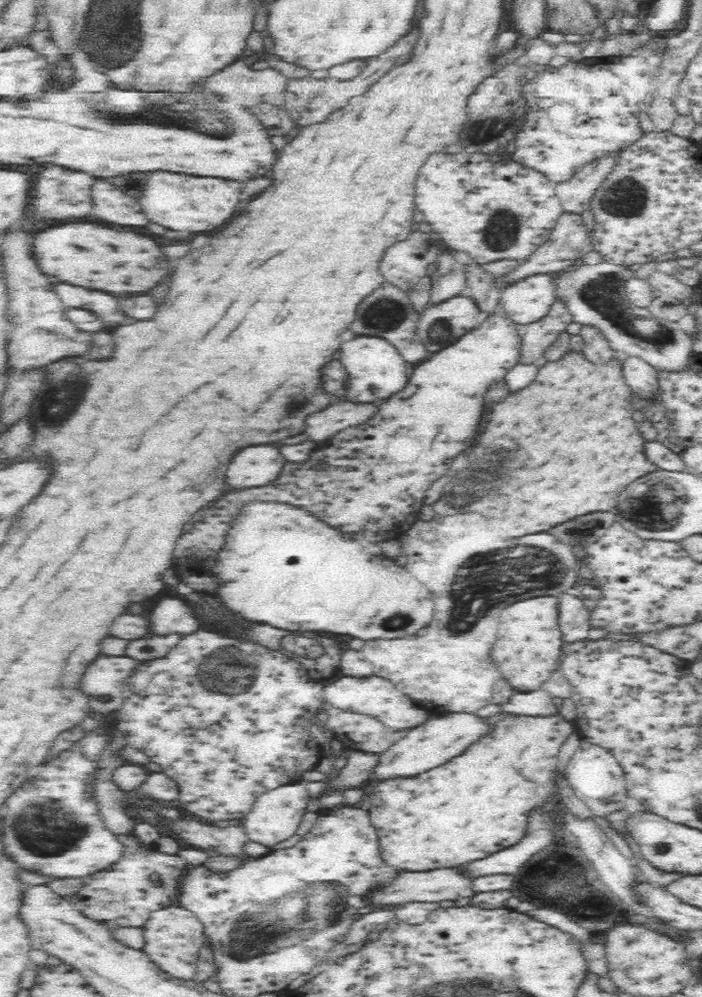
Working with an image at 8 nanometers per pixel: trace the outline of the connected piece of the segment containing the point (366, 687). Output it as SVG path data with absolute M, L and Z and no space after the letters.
M334 675L330 680L322 684L322 699L332 707L349 710L355 714L366 714L373 719L377 730L389 729L392 732L403 733L410 728L421 726L430 715L429 711L420 708L410 697L394 689L387 680L370 676L369 678L357 678L350 676Z

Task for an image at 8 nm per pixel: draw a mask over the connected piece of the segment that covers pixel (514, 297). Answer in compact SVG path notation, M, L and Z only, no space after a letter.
M538 274L503 289L498 311L510 323L526 326L544 319L556 302L551 275Z

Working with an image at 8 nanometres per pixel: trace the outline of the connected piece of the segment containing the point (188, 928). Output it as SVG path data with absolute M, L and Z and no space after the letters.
M168 906L162 910L150 913L146 922L141 927L143 934L143 947L141 948L150 960L158 966L168 976L176 978L176 980L193 980L194 966L196 962L196 954L200 950L200 946L204 944L204 936L202 936L202 924L198 922L198 918L184 910L184 908L176 908L176 906Z

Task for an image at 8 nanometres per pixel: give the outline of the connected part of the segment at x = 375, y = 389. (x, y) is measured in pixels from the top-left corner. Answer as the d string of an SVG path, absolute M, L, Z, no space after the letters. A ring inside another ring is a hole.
M353 336L343 343L339 352L346 378L342 394L336 396L335 401L346 401L355 405L384 401L406 386L410 372L414 369L395 346L375 336Z

